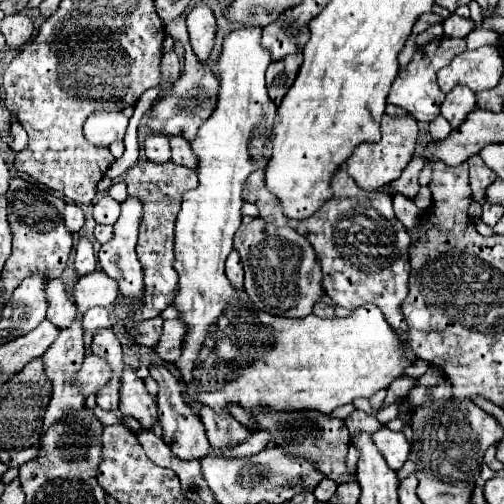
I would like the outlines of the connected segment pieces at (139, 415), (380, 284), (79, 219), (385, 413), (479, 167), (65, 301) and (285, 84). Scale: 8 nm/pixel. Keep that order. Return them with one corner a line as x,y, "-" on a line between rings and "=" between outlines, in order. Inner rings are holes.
127,366
121,374
121,396
119,396
119,410
125,416
133,416
139,420
143,428
151,428
153,422
159,418
157,402
151,398
143,386
143,380
135,374
135,368
=
339,168
333,174
331,190
333,190
333,196
313,216
303,218
303,220
293,220
293,218
287,218
283,214
283,206
281,206
279,198
271,190
267,190
265,170
257,170
247,180
245,202
253,202
259,208
259,218
263,218
265,222
275,224
275,226
289,226
309,240
309,244
313,246
313,250
317,254
321,270
323,270
323,290
335,304
353,310
355,306
361,306
363,302
373,302
375,306
381,308
387,322
391,322
391,326
395,326
395,330
401,330
401,334
405,338
407,324
403,322
401,304
403,304
403,298
407,296
407,280
409,280
407,248
411,244
411,238
405,232
405,226
393,214
391,196
385,194
385,192
365,192
365,190
361,190
343,168
-
337,224
339,224
339,242
335,242
335,226
=
69,202
69,204
65,206
65,210
63,210
63,220
65,220
67,230
79,232
81,226
83,226
83,222
85,222
85,216
83,216
81,206
75,204
75,202
=
392,404
387,407
380,408
377,411
376,418
381,424
385,425
389,421
397,418
398,412
398,404
=
473,156
467,162
469,162
469,184
473,190
473,200
483,202
487,186
493,184
497,176
489,176
489,168
481,162
479,156
=
61,278
47,282
45,298
47,298
47,304
49,304
47,318
51,318
51,322
55,322
55,326
59,326
59,328
69,326
71,318
75,318
77,308
73,304
73,300
69,300
65,284
63,284
=
291,54
291,56
285,56
285,58
269,64
267,90
269,90
269,96
275,104
279,104
283,100
283,96
287,94
287,90
293,86
301,62
303,62
301,54

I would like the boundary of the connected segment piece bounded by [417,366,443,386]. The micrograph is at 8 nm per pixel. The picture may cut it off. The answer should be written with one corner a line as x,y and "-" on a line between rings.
431,366
417,382
419,382
419,384
425,384
425,386
433,386
433,384
439,384
441,380
443,380
443,374

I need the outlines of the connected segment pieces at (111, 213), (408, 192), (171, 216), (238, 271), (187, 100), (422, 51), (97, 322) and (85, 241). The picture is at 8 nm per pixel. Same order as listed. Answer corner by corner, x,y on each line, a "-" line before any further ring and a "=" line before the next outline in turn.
109,194
101,196
97,202
95,202
95,208
93,208
93,218
97,224
115,224
117,218
121,214
121,204
117,200
113,200
=
415,156
415,158
407,164
407,168
401,172
401,176
399,176
391,186
393,186
399,194
403,194
403,196
407,196
407,198
415,198
417,192
421,190
419,172
421,172
423,166
425,166
425,160
419,158
419,156
=
141,160
125,174
127,192
129,196
137,196
143,202
143,220
139,226
139,240
137,240
137,256
145,274
145,304
139,314
143,320
159,316
167,306
175,302
179,290
179,278
173,268
175,254
173,254
173,226
177,214
181,210
181,196
189,188
197,186
197,174
193,168
177,166
169,162
149,162
=
233,250
229,254
229,258
227,258
227,264
225,264
225,274
231,280
231,284
233,284
235,290
243,290
243,266
239,262
241,262
239,252
=
191,50
185,52
185,70
181,78
173,84
173,92
165,94
155,106
153,106
153,116
149,118
147,126
153,132
159,134
181,134
183,138
195,138
199,126
211,116
211,110
215,108
215,94
219,90
219,82
215,82
215,76
211,70
203,68
201,62
195,58
=
447,36
435,38
429,44
419,46
415,56
413,56
413,60
407,64
407,68
399,70
397,78
393,80
389,96
387,96
387,102
403,106
415,120
431,122
433,118
437,118
439,116
439,106
441,106
445,94
439,90
435,74
437,74
439,68
447,66
457,54
465,52
465,48
467,48
467,40
465,38
447,38
=
89,308
83,314
83,332
95,336
101,328
111,328
111,318
107,308
=
81,236
79,244
77,244
77,256
75,256
75,270
77,276
89,274
91,270
97,268
97,260
95,260
95,252
93,252
93,244
89,238

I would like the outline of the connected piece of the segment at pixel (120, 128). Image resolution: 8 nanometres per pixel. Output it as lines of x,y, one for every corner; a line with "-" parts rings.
123,112
93,114
83,126
85,138
95,146
111,146
113,142
121,142
125,138
127,122
129,118

